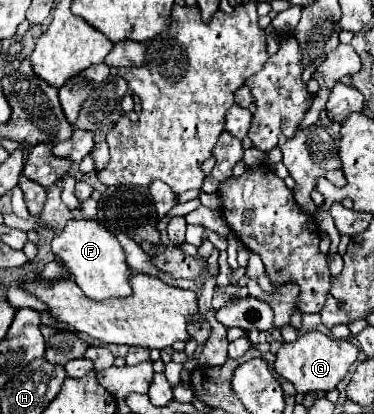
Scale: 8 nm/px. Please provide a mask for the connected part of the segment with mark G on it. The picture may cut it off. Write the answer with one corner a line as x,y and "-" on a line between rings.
310,331
292,343
284,343
276,353
274,371
290,381
298,393
332,391
344,379
350,365
358,359
358,347
346,339
332,339
320,331

